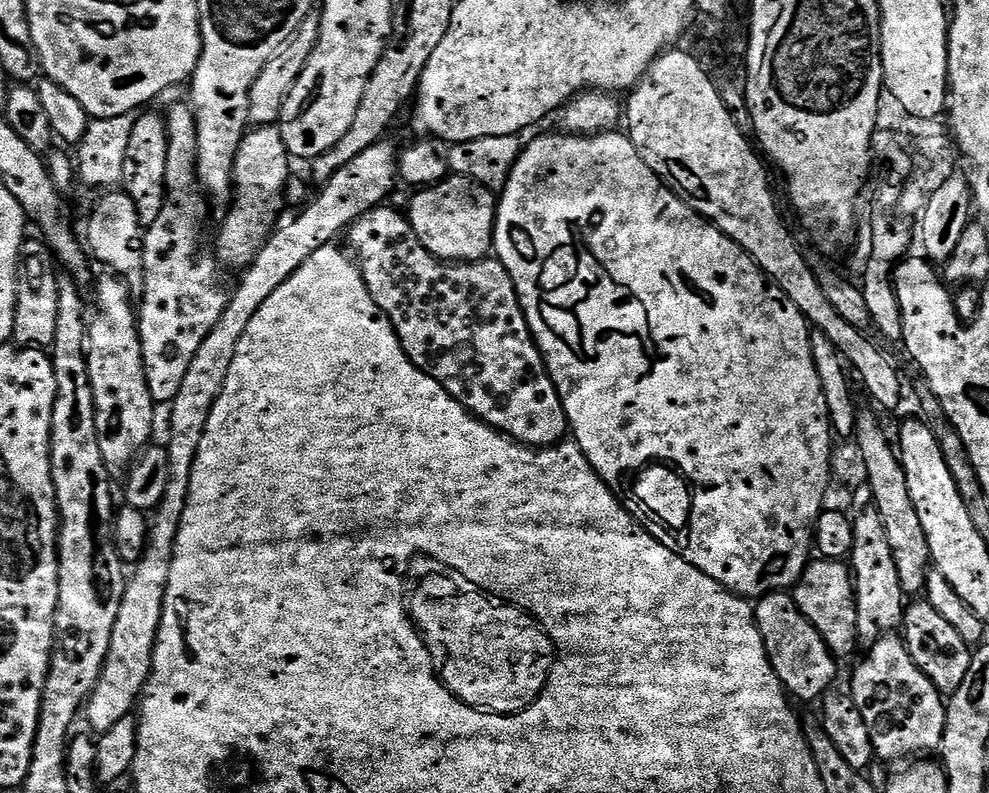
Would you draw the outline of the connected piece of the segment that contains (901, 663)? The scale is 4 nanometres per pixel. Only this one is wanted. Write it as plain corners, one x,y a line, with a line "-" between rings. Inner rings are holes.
899,635
882,636
867,651
864,661
852,672
850,695
854,706
858,706
858,714
866,721
866,730
870,730
876,756
907,761
932,754
928,752
935,753
944,740
948,713
945,697
940,695
934,682
918,670

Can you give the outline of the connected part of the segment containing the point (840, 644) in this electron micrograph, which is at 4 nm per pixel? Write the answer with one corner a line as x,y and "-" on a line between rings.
816,558
809,563
804,577
794,589
798,610
822,634
826,646
833,656
843,658
858,645
858,618
856,617
856,585
853,573
847,563

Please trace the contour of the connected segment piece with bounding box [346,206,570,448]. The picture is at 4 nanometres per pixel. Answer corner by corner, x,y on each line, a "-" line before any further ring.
388,207
372,208
366,215
359,216
347,229
346,237
352,243
351,251
370,298
374,298
394,326
410,362
438,381
467,412
512,437
517,444
548,448
561,443
570,432
566,410
544,356
532,337
510,270
495,258
468,263
439,260
419,241
409,217
403,211

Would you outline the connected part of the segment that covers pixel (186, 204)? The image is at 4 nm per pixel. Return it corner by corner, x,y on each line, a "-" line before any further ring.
187,103
176,104
166,112
168,122
168,157
166,158
166,182
168,194
164,197
162,214
143,229
145,254
145,288
138,300
138,327
144,359
144,373
153,401
160,406
171,405
172,399
186,378
186,369
194,362
198,346
202,346
206,334
218,326
218,318
226,310
230,292
224,289
220,277
221,265
215,255
200,252
204,248
204,223
208,220
209,201
198,187
196,178
196,113

